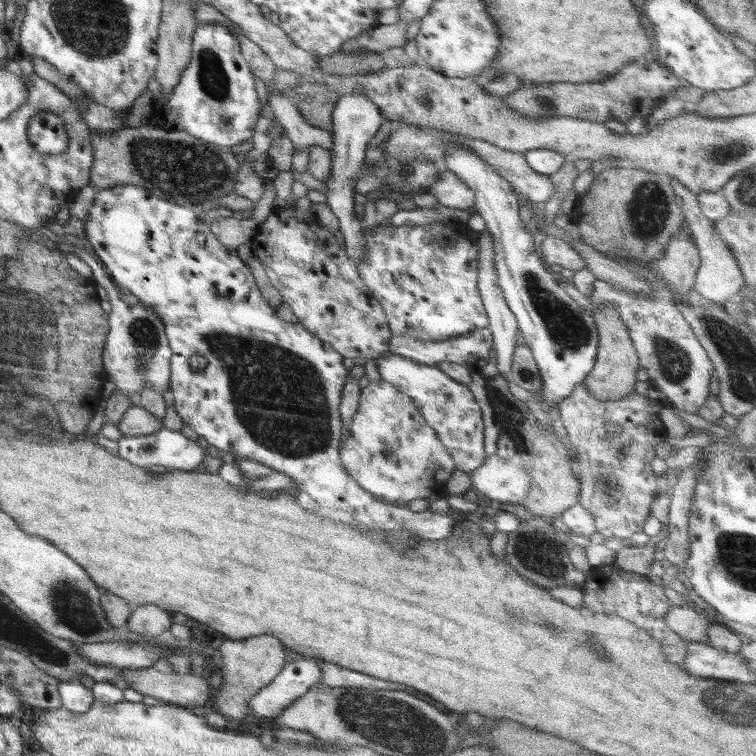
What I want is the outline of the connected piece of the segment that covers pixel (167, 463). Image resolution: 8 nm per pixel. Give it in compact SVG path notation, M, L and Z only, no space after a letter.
M166 427L150 435L136 435L135 437L123 436L117 440L117 443L120 449L120 454L117 457L138 467L144 467L154 471L192 471L196 466L200 466L207 456L204 448L202 448L197 440L188 439L180 431L167 429Z

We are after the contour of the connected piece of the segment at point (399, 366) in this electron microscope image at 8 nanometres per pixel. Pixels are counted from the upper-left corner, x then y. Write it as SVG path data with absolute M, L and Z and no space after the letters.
M390 353L376 360L381 381L392 384L399 392L405 393L413 400L422 418L435 430L438 440L444 444L456 468L466 473L480 468L487 460L484 423L480 406L468 386L449 378L436 365L418 363Z

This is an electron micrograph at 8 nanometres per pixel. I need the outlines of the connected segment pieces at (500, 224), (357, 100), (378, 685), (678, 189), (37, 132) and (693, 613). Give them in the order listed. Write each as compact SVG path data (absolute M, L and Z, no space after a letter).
M450 144L450 148L446 150L446 156L444 156L441 165L450 169L464 181L466 186L474 190L474 196L476 196L474 208L482 216L482 220L486 224L485 230L490 232L490 238L494 244L494 268L496 268L496 276L498 276L498 286L500 286L506 304L517 321L521 343L526 344L531 349L533 358L538 369L540 369L540 375L543 379L542 402L544 409L550 410L548 406L564 401L578 384L583 383L594 366L599 346L599 333L593 316L582 305L576 303L576 300L554 281L550 269L544 267L545 259L536 251L532 234L518 215L520 212L518 197L516 197L515 189L506 178L502 178L488 162L484 162L482 158L478 158L470 150L466 150L462 146L454 146L454 144Z
M350 93L338 100L331 117L332 134L332 174L327 184L326 204L339 220L340 231L344 235L346 254L352 259L364 259L366 257L366 242L364 242L364 223L358 220L354 214L354 195L356 194L356 182L364 173L367 164L365 152L368 144L378 132L382 124L382 112L380 107L370 100L366 93Z
M321 659L318 662L318 667L320 667L320 681L332 687L362 687L365 690L388 690L388 686L390 686L390 681L382 680Z
M674 178L670 180L670 184L675 194L680 196L683 200L681 207L685 216L685 228L690 232L701 256L701 266L696 274L693 289L696 290L702 298L706 298L706 300L710 300L710 302L714 302L714 304L724 305L724 303L730 301L732 296L740 291L745 284L742 269L738 267L738 261L736 261L736 258L732 255L732 251L728 249L726 241L714 231L711 220L702 214L697 196L693 192L690 192L684 184L680 184L678 180L674 180Z
M42 110L30 120L28 141L40 153L58 154L68 146L68 134L61 119L52 110Z
M673 605L666 612L666 624L687 642L708 642L708 627L712 622L695 606Z

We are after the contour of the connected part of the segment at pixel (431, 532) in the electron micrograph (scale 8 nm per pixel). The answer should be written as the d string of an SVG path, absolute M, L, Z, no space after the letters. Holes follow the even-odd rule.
M128 184L118 185L112 188L107 188L96 193L96 198L90 206L88 218L86 218L86 226L84 226L85 239L84 242L90 244L89 250L97 255L97 258L102 261L102 264L109 270L109 276L119 288L127 288L131 294L134 294L139 301L144 304L144 308L150 312L155 312L161 318L165 325L165 334L169 341L169 348L172 350L169 385L172 388L174 395L174 408L183 423L198 434L203 436L208 442L213 452L220 451L230 452L234 455L237 461L239 460L256 460L261 464L269 466L273 470L286 473L294 482L294 494L299 492L307 492L314 501L318 501L322 508L326 509L342 509L348 511L354 519L362 521L365 525L372 527L382 527L388 530L406 529L412 530L412 533L417 534L426 540L444 540L448 536L452 536L454 530L453 515L449 513L432 512L413 512L407 506L401 507L396 504L390 504L383 499L376 498L366 489L360 488L358 482L354 478L350 478L350 474L346 472L346 468L342 466L339 456L339 444L342 438L342 419L339 413L339 404L341 402L341 393L345 386L345 379L348 376L349 370L344 367L343 357L335 352L330 344L319 340L317 336L308 333L300 324L292 324L280 320L277 312L272 310L268 301L262 296L255 278L245 262L238 254L228 247L221 245L217 239L210 241L204 245L198 243L194 237L198 231L198 223L202 219L201 216L195 213L189 206L176 204L172 201L162 199L148 192L145 188ZM199 355L208 364L201 370L194 370L190 367L188 360L192 356Z

